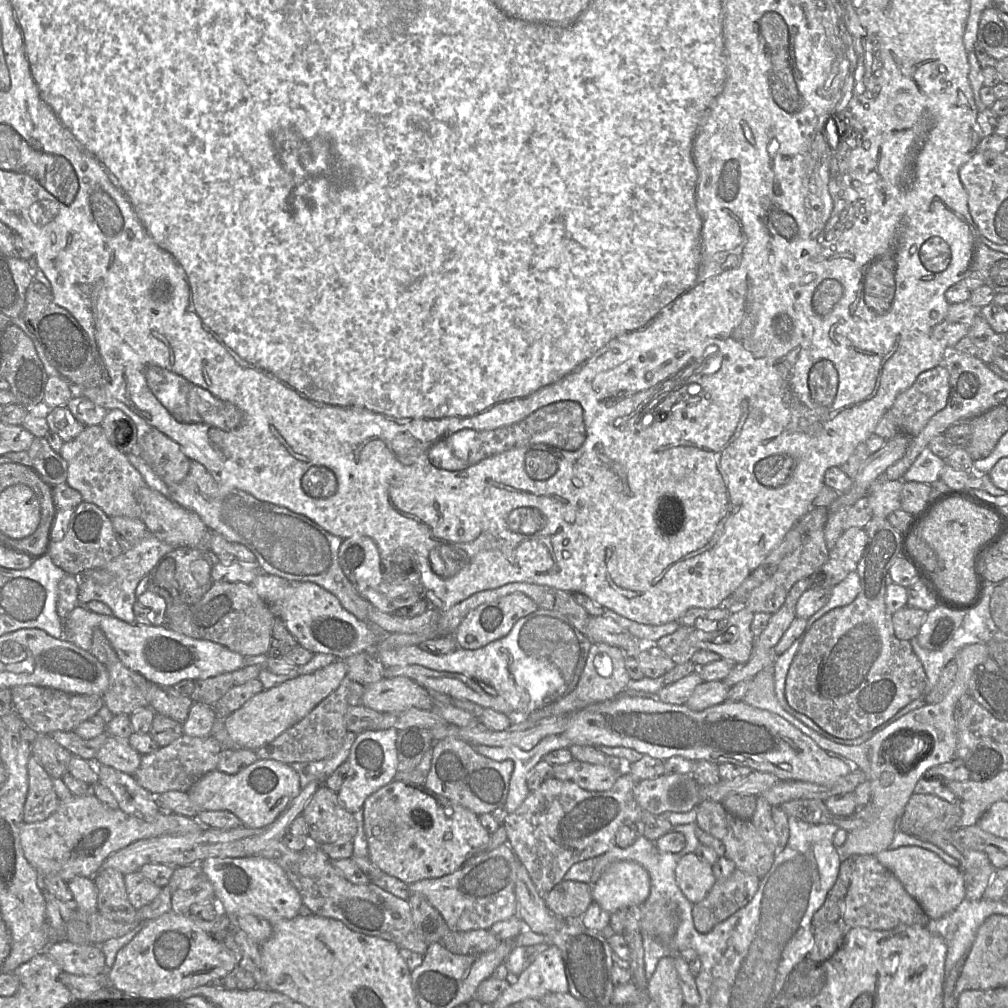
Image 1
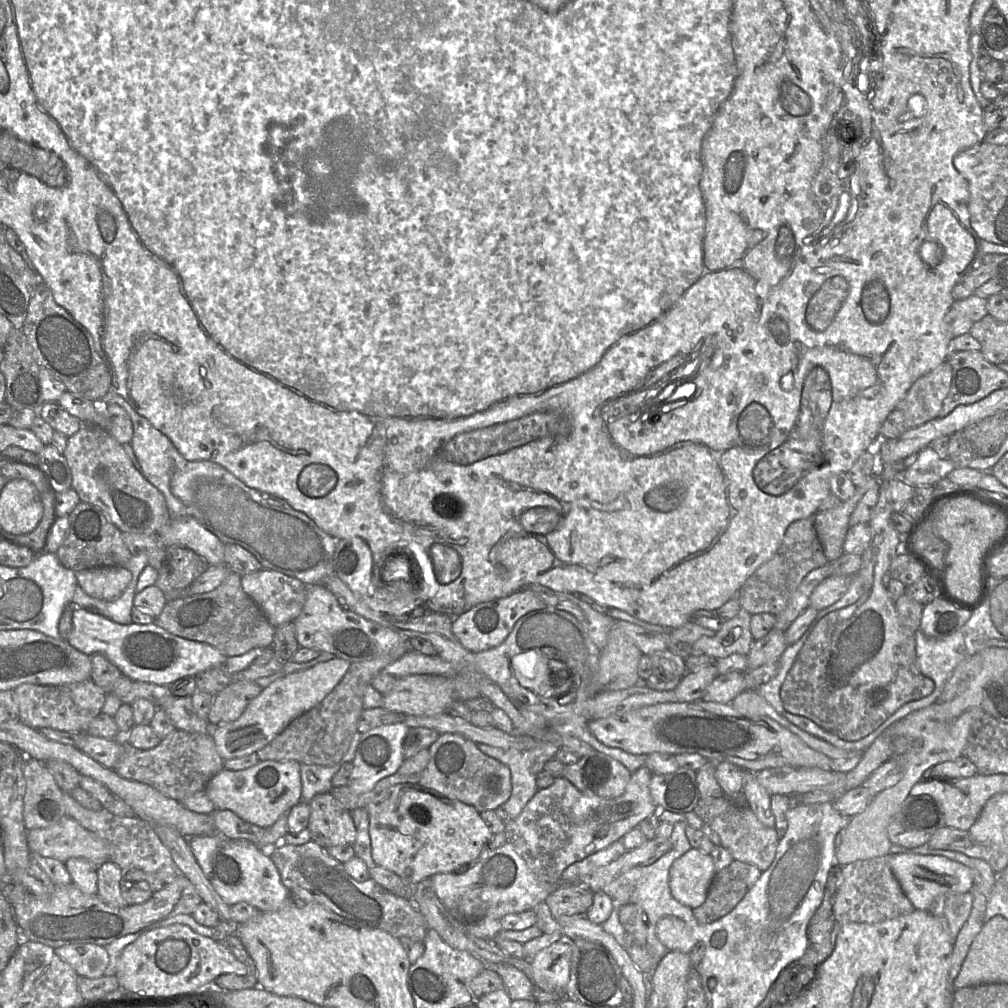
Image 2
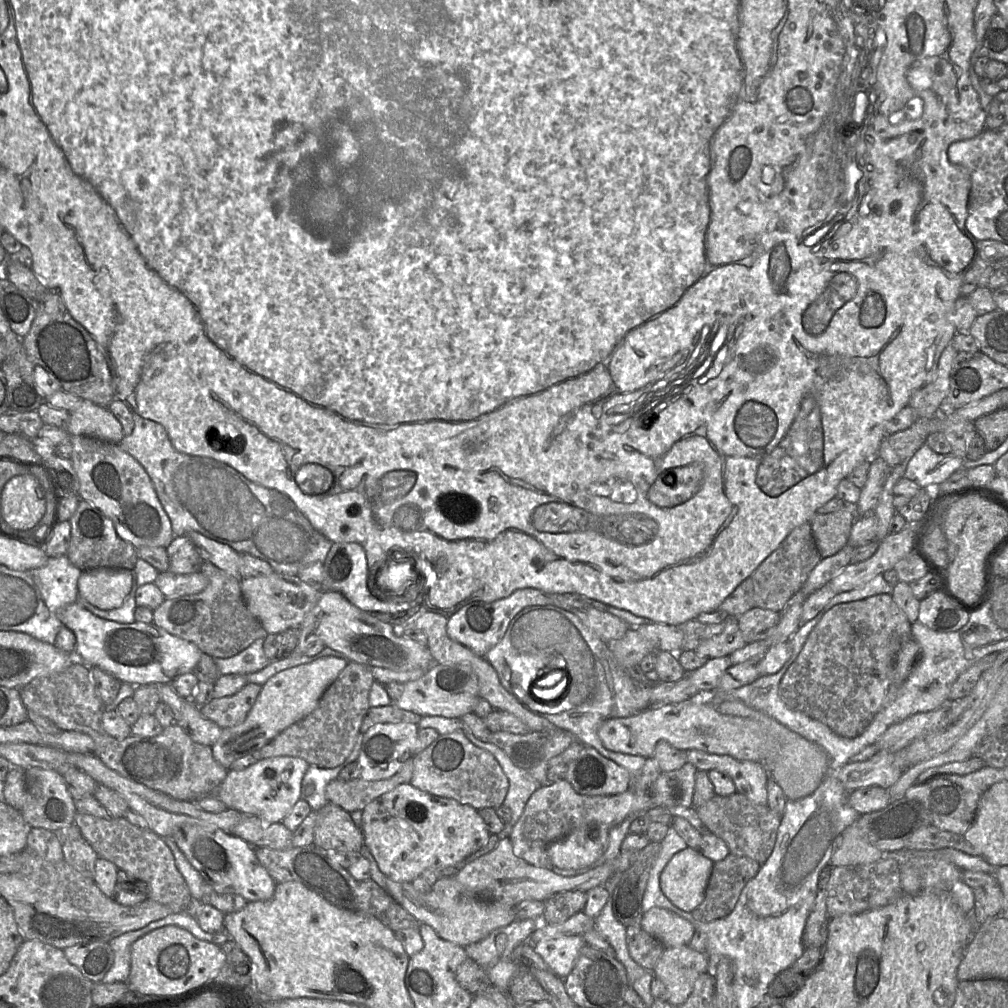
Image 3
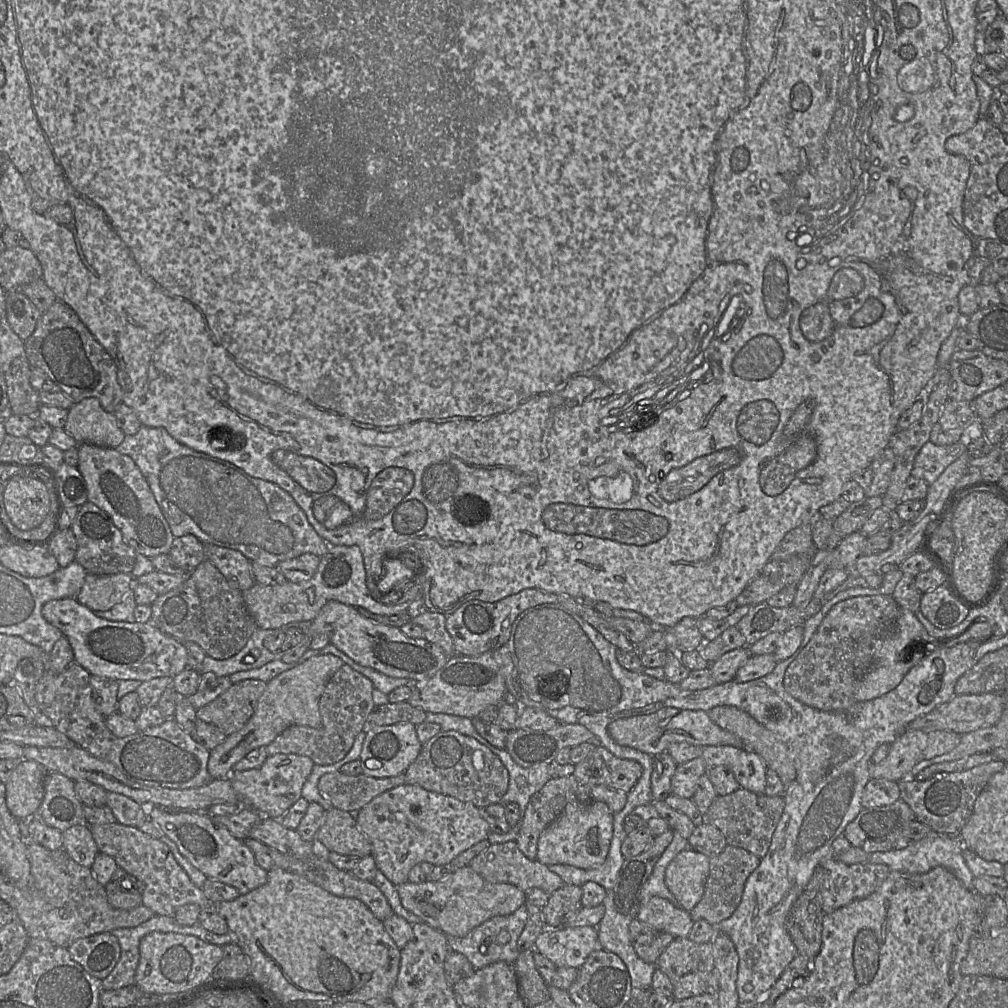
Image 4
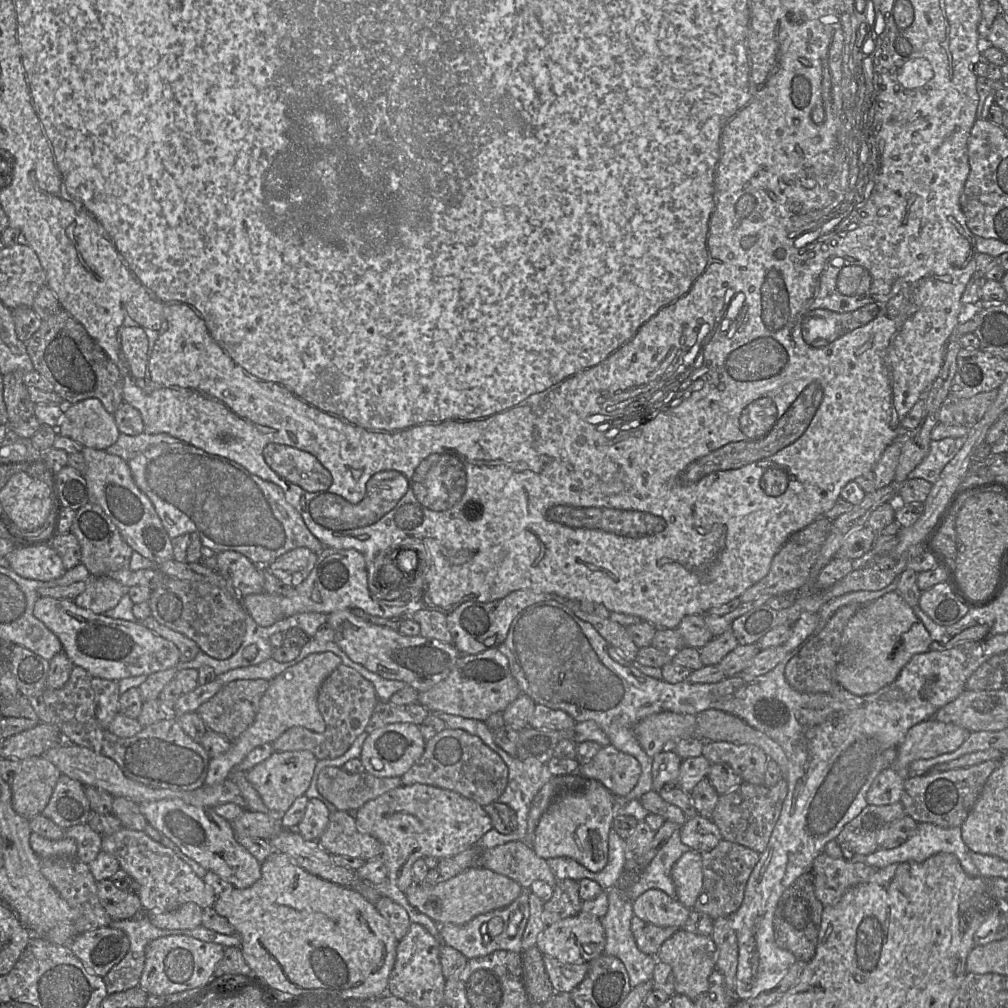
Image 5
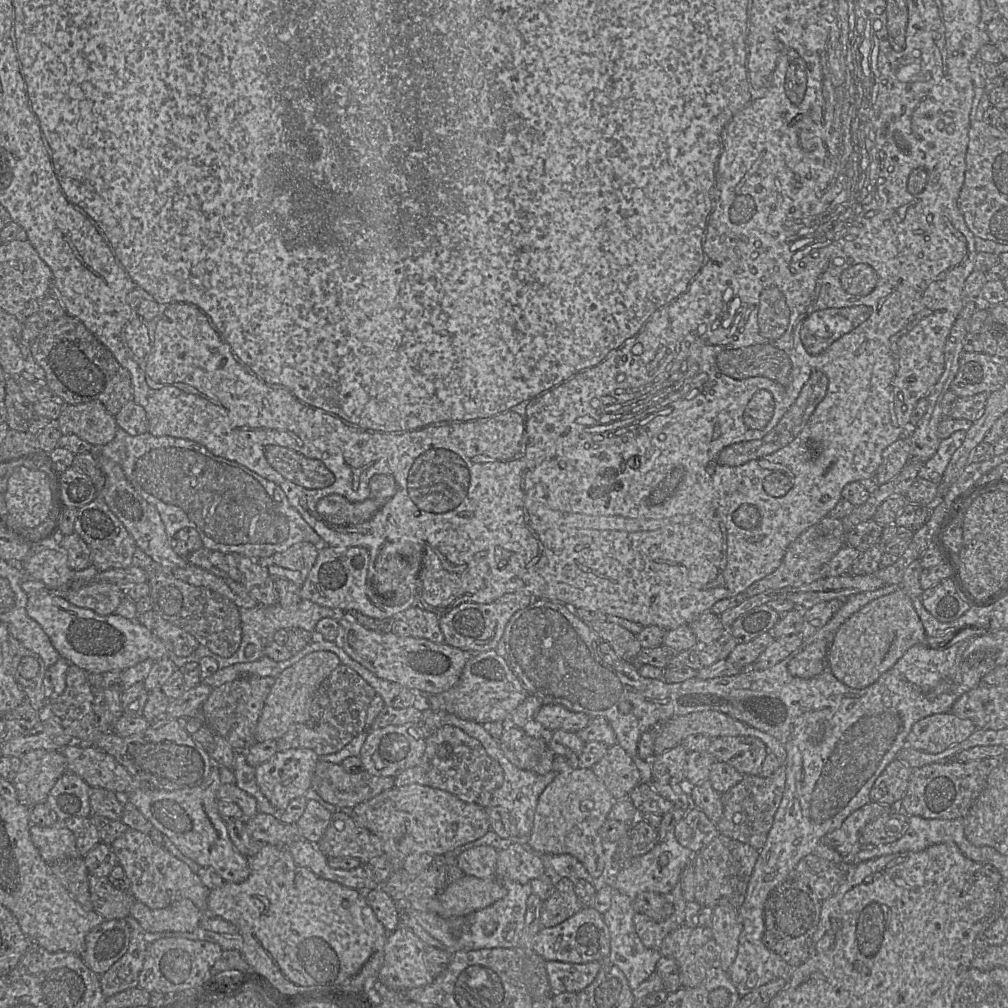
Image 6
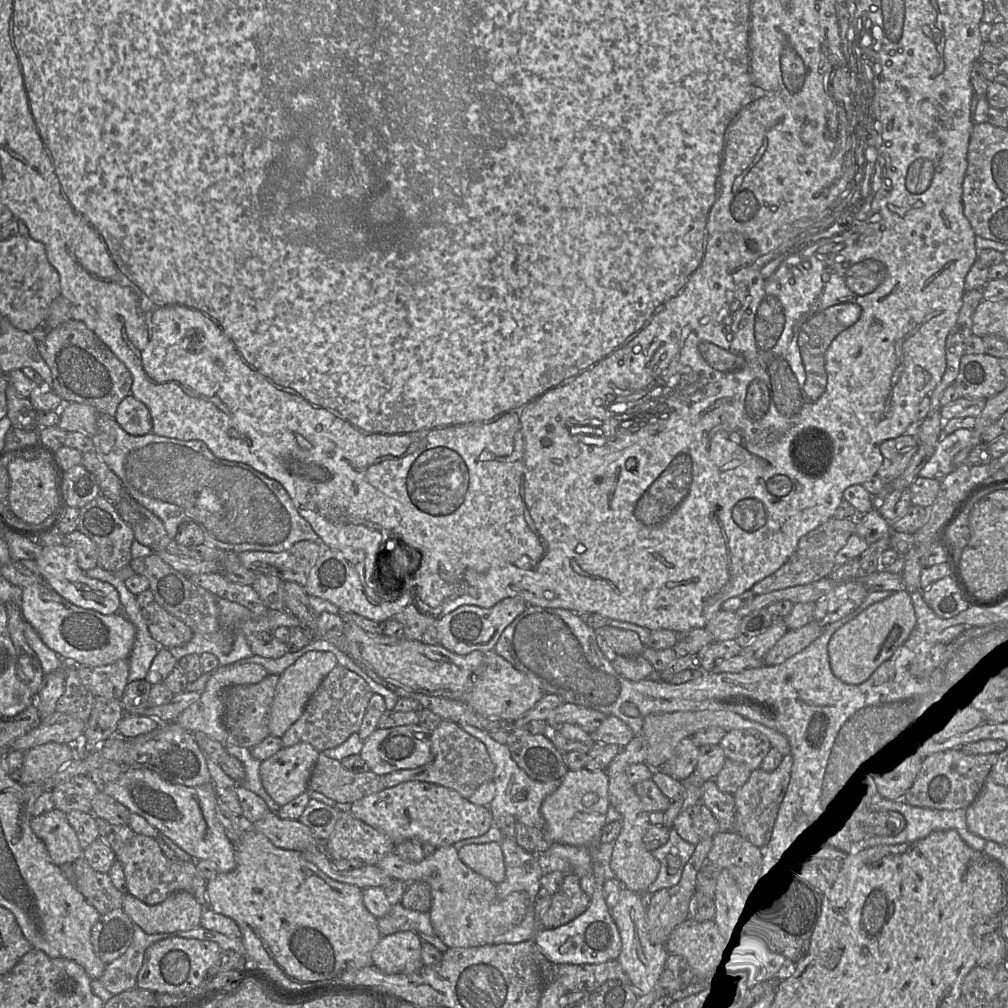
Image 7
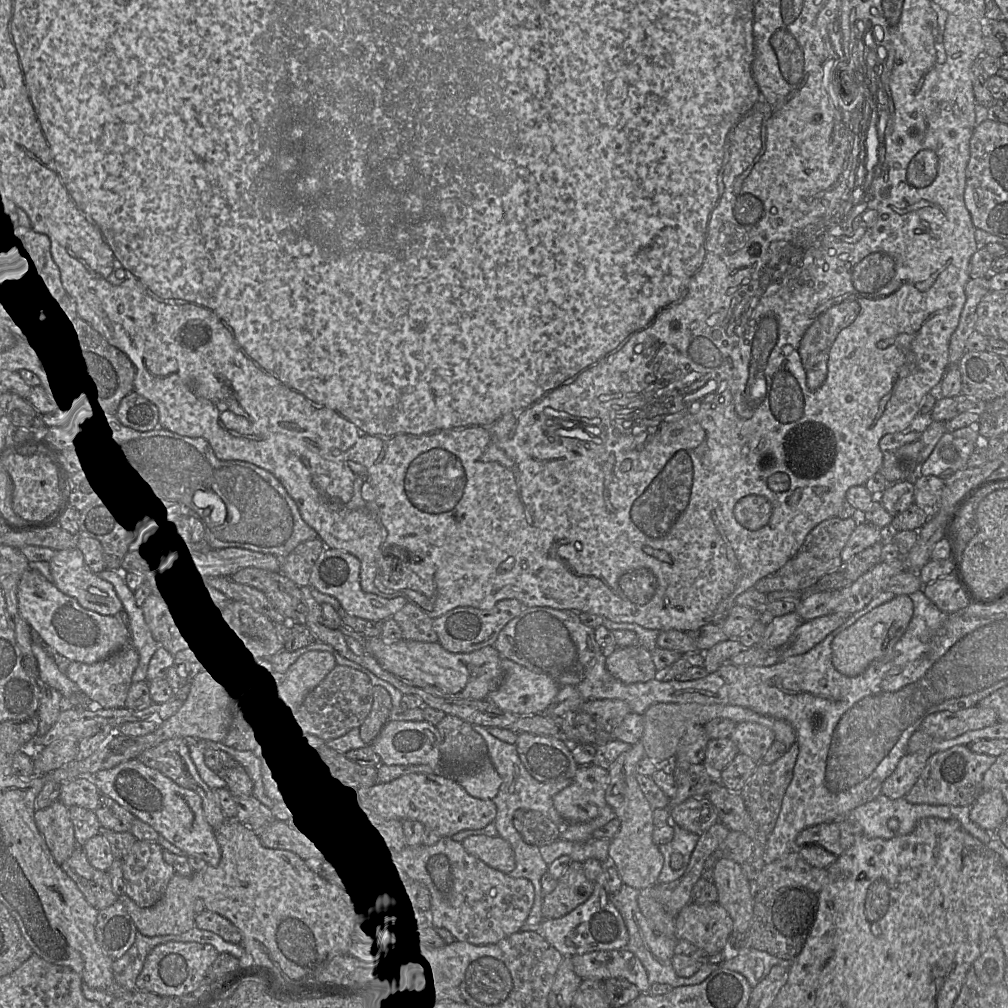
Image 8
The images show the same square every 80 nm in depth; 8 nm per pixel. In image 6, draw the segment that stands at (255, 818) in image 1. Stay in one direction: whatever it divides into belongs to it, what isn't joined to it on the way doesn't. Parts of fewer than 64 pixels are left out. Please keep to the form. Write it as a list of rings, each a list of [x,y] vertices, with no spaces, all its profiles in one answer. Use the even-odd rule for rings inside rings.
[[[295,748],[278,751],[268,761],[256,768],[258,787],[275,809],[283,811],[291,801],[305,796],[311,789],[312,776],[319,760],[320,756],[311,749]]]

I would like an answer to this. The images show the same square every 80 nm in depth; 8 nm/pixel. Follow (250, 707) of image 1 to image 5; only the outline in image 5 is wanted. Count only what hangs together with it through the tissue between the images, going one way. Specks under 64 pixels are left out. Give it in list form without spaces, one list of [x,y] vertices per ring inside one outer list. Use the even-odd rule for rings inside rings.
[[[333,652],[312,653],[270,681],[251,726],[232,741],[231,748],[226,753],[210,759],[204,785],[214,786],[223,782],[252,750],[265,743],[273,743],[292,727],[300,726],[316,733],[324,732],[326,725],[318,709],[318,693],[324,680],[340,664],[341,658]]]

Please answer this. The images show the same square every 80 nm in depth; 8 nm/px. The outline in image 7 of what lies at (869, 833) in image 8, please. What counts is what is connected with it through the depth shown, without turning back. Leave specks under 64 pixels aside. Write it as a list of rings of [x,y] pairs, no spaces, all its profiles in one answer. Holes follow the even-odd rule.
[[[904,800],[894,801],[894,802],[880,802],[876,801],[872,805],[868,806],[868,813],[870,815],[875,815],[875,813],[881,812],[899,812],[901,813],[905,820],[906,826],[896,836],[873,836],[863,841],[860,841],[855,848],[855,851],[859,851],[862,849],[866,849],[869,847],[879,846],[879,845],[897,845],[903,843],[914,842],[919,839],[925,838],[930,833],[934,831],[942,831],[942,830],[949,830],[954,829],[956,830],[961,838],[969,845],[971,848],[983,851],[987,840],[981,838],[973,834],[967,825],[966,820],[966,809],[956,809],[956,810],[940,810],[940,809],[932,809],[932,808],[921,808],[911,806],[910,804],[906,803]]]

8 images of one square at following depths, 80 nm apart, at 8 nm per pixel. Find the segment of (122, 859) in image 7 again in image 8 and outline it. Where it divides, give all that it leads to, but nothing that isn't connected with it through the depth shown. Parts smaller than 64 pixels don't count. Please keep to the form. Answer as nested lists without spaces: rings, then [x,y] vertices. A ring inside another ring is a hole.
[[[137,840],[122,860],[126,895],[138,906],[153,906],[164,894],[175,869],[163,858],[158,842]]]

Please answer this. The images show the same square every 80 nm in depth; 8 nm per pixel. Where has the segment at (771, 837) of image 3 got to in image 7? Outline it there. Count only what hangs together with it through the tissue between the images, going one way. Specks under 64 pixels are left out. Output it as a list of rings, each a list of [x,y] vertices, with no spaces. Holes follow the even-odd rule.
[[[791,753],[785,755],[781,764],[772,772],[762,768],[753,770],[746,781],[734,794],[735,820],[733,831],[759,848],[769,842],[773,827],[790,782],[793,757]]]

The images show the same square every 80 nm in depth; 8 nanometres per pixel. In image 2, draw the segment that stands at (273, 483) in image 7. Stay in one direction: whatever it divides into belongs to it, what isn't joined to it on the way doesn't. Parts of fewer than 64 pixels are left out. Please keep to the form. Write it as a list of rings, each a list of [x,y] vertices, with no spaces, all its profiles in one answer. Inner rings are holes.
[[[109,391],[101,401],[105,405],[118,404],[131,418],[134,434],[130,445],[142,468],[143,475],[163,494],[171,518],[194,517],[224,544],[239,545],[252,553],[263,569],[294,577],[307,586],[324,585],[325,579],[334,575],[332,559],[338,540],[321,530],[306,514],[292,508],[284,499],[248,487],[217,463],[185,459],[165,434],[154,427],[117,393]]]

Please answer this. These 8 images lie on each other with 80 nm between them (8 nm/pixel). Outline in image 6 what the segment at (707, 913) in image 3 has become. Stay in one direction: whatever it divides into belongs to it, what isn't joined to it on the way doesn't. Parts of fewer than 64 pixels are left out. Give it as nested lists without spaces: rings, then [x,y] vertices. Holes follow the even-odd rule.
[[[723,834],[715,837],[705,848],[692,857],[695,872],[695,901],[714,908],[721,899],[740,909],[745,901],[748,883],[753,874],[760,851]]]

